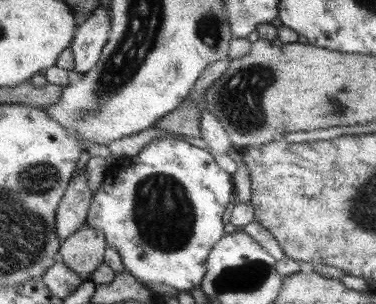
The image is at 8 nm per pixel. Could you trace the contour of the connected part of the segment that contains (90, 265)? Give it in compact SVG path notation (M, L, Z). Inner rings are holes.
M84 225L61 242L58 254L59 259L67 264L67 268L88 280L91 279L93 271L104 262L105 249L107 242L101 229L95 230Z

